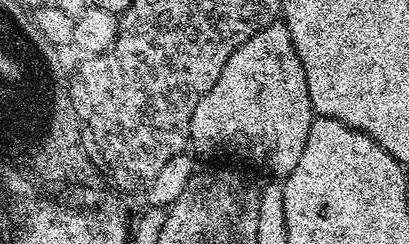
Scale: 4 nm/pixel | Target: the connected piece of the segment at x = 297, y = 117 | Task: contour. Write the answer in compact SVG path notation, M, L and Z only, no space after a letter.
M273 24L250 36L222 68L222 76L198 100L188 128L191 149L200 154L229 154L261 166L276 180L287 178L302 157L314 111L304 69L287 27Z

